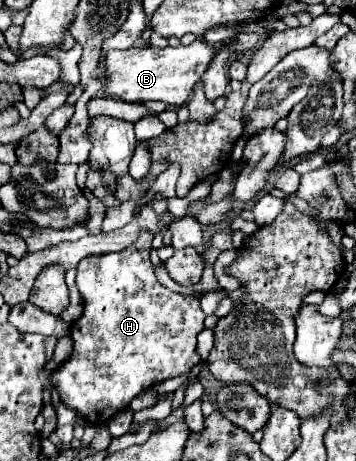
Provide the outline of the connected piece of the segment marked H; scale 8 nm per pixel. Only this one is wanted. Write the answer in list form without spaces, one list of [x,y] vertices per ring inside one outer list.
[[[141,234],[131,248],[103,256],[87,256],[77,266],[77,288],[83,296],[85,310],[71,326],[73,352],[59,368],[53,370],[51,382],[59,392],[61,402],[67,408],[77,410],[91,426],[107,424],[117,412],[129,408],[131,400],[139,392],[167,378],[181,376],[201,362],[197,354],[197,334],[205,328],[205,314],[199,306],[199,298],[179,296],[157,282],[155,268],[149,260],[151,240],[151,234]]]

